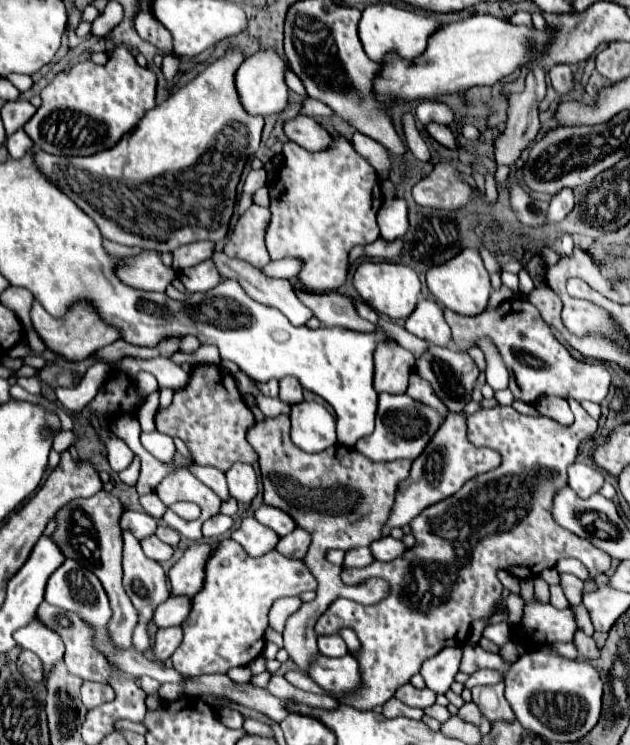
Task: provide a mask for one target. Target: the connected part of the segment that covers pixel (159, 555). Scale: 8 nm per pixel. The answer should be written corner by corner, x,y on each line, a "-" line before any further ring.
157,536
143,538
141,546
143,546
143,552
153,560
169,560
171,554
173,554
173,548
169,544
161,542

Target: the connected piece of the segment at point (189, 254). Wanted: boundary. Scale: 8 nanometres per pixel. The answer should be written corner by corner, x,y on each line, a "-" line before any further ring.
193,242
187,246
181,246
173,252
173,270
179,272
183,268
195,266
203,260
209,260
215,252
215,244
213,242

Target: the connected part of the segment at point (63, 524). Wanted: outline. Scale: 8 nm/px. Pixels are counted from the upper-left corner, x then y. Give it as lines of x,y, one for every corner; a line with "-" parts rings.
105,490
97,492
91,498
75,498
73,502
65,504
57,512
57,516
55,516
57,526
51,534
51,538
53,538
53,542
57,542
59,550
67,558
81,562
81,566
91,570
101,580
101,584
109,596
111,608
113,608
113,618
109,622
113,642
117,642
121,648
129,648
133,630
137,626
137,610
133,610
133,604
121,586
121,576
123,576
123,572
121,572
123,538
121,538
121,528
119,528
121,512
123,512
121,500
107,494

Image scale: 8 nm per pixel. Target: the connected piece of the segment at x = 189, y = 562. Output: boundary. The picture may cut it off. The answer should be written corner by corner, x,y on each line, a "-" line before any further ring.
195,544
185,550
179,562
173,564
169,570
169,582
171,582
171,596
193,596
197,590
201,590
203,584
203,568
205,560
209,558
209,552
213,550
211,544

